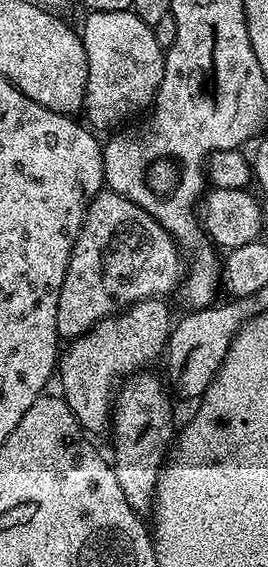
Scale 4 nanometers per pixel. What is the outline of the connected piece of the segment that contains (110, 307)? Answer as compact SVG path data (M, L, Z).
M101 189L88 202L84 224L76 238L72 256L58 297L56 334L61 340L79 339L92 326L118 315L144 299L168 297L182 283L181 248L171 233L162 229L146 209L126 201L118 193Z

